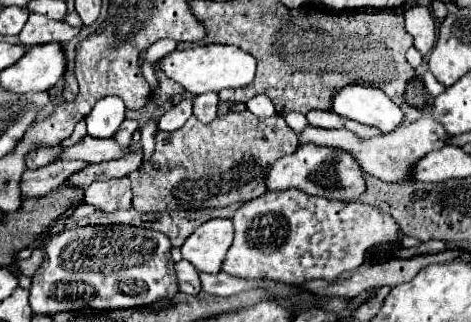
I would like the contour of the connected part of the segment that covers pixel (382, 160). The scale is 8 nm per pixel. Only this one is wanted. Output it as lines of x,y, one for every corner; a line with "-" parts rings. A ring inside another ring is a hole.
429,114
417,122
399,126
399,130
395,130
391,134
379,134
379,136
369,138
369,140
359,140
349,130
323,130
323,128
315,128
315,126
307,126
303,136
299,138
301,144
303,142
315,142
315,144
343,148
343,150
351,152
367,174
377,176
379,180
385,180
385,182
409,182
409,180
413,180
415,162
419,162
419,158
423,158
423,154
429,154
433,150
441,150
445,146
445,140
447,140
447,132

